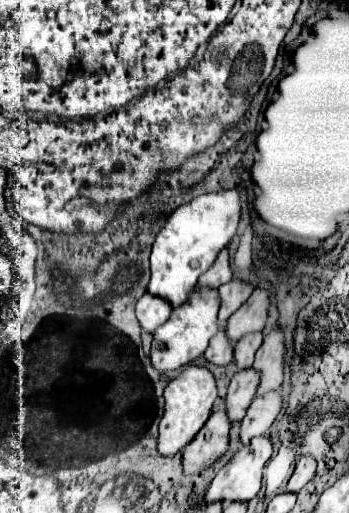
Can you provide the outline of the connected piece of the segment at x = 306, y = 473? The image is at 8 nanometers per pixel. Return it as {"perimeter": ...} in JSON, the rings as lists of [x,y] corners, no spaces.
{"perimeter":[[[310,456],[300,458],[298,464],[296,464],[296,470],[292,474],[292,478],[288,480],[288,484],[284,488],[284,492],[298,492],[302,486],[306,486],[312,480],[314,470],[316,470],[316,464],[314,464],[314,460]]]}

